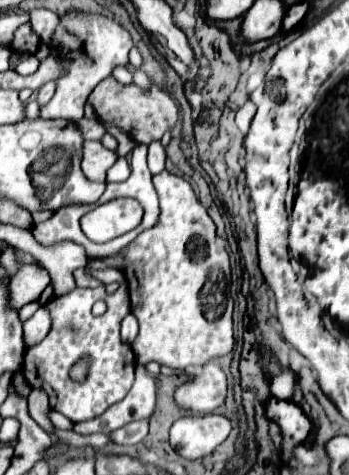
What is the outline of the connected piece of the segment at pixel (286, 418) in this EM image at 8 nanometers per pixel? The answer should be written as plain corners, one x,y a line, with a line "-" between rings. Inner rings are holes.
271,396
265,406
265,416
279,426
283,438
281,448
293,448
301,444
313,430
313,424
303,414
303,410
289,400
279,400

